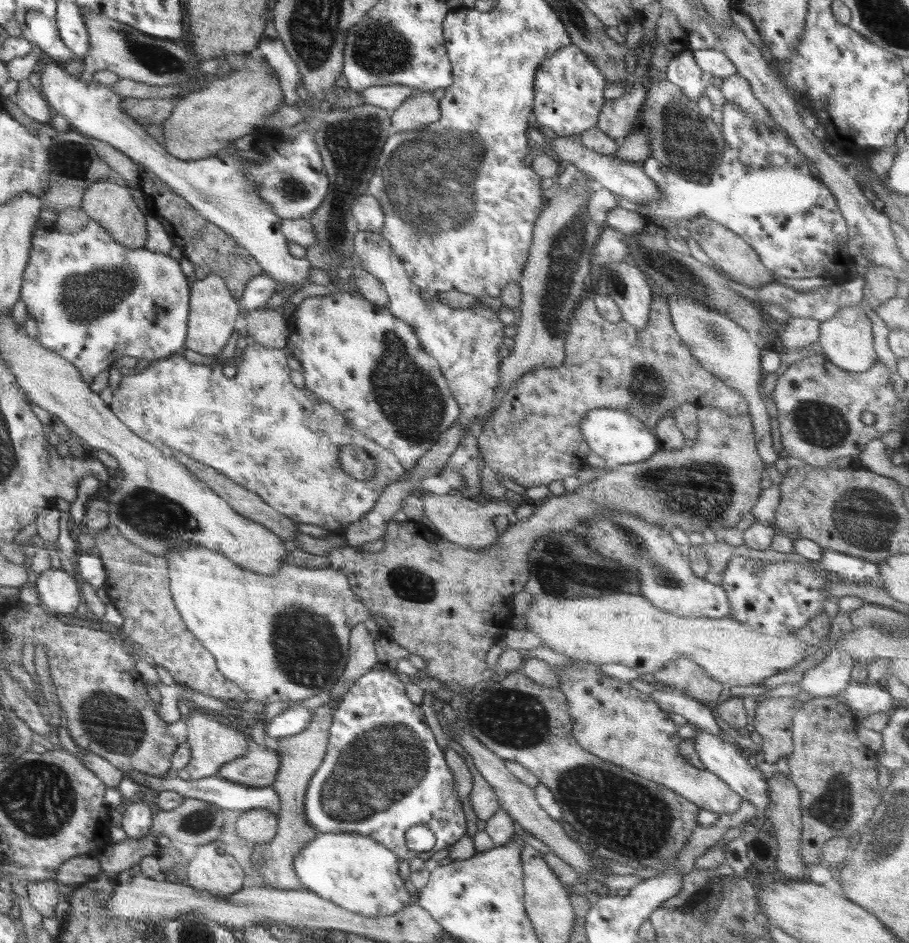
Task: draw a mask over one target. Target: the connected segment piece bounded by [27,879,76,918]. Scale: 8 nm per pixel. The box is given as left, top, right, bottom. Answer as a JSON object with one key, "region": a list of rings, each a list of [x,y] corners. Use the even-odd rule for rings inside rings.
{"region":[[[54,880],[32,881],[27,884],[28,896],[32,906],[42,916],[55,916],[56,906],[59,903],[58,897],[64,895],[69,899],[74,893],[76,886],[60,884]]]}

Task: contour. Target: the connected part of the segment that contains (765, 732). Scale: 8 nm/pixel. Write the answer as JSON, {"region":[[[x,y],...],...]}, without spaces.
{"region":[[[796,696],[758,698],[756,715],[749,724],[750,730],[756,730],[762,736],[764,761],[774,764],[792,752],[791,726],[794,714],[802,704],[804,702]]]}

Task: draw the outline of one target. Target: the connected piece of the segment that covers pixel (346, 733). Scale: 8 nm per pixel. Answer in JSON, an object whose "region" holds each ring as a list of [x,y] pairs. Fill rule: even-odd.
{"region":[[[370,670],[366,672],[362,677],[358,678],[354,685],[348,689],[348,692],[341,698],[338,708],[333,712],[333,721],[329,730],[329,741],[326,751],[326,756],[322,761],[322,764],[316,770],[315,775],[310,780],[305,796],[305,811],[306,821],[310,825],[316,827],[319,833],[322,832],[356,832],[364,836],[370,836],[374,840],[377,840],[380,844],[389,848],[400,859],[414,859],[420,857],[425,861],[430,859],[431,856],[444,848],[452,846],[458,839],[462,838],[466,833],[466,819],[464,816],[463,804],[460,802],[458,794],[456,793],[456,782],[454,776],[444,759],[444,751],[442,751],[436,743],[430,726],[427,725],[422,711],[419,708],[418,699],[406,693],[403,690],[401,679],[395,674],[392,674],[390,670]],[[414,825],[424,825],[429,828],[436,835],[435,845],[428,851],[421,853],[411,851],[406,844],[405,832]]]}

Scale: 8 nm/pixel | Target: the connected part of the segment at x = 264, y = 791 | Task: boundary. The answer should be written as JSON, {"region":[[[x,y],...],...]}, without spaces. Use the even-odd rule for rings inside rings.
{"region":[[[132,770],[124,776],[130,777],[133,781],[157,790],[159,793],[162,791],[174,791],[186,798],[198,798],[197,800],[206,802],[208,805],[214,806],[214,809],[222,810],[240,810],[240,812],[253,810],[254,808],[264,808],[265,810],[274,811],[276,816],[279,814],[279,798],[276,790],[272,786],[264,788],[252,788],[244,784],[230,782],[224,780],[220,776],[214,775],[211,777],[204,777],[201,779],[184,780],[172,774],[162,777],[150,776],[138,770]]]}

